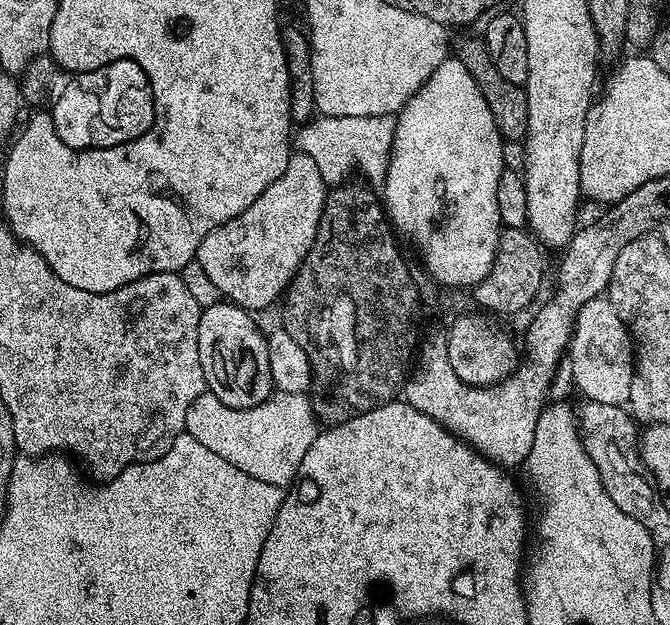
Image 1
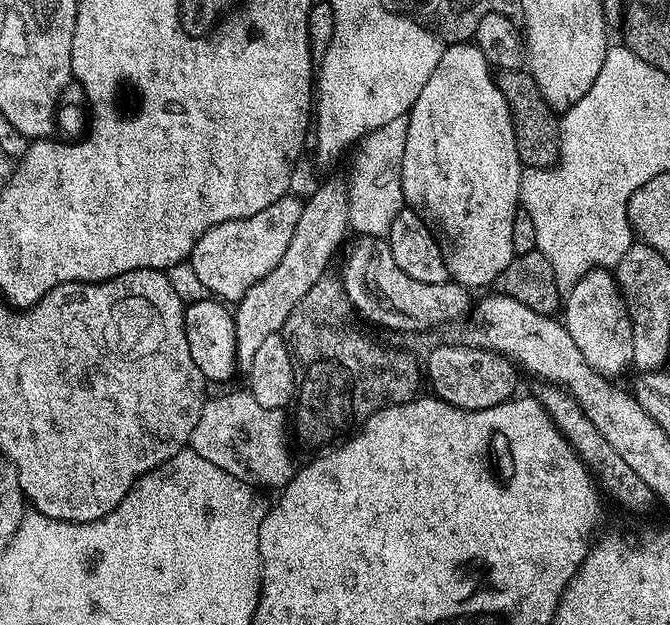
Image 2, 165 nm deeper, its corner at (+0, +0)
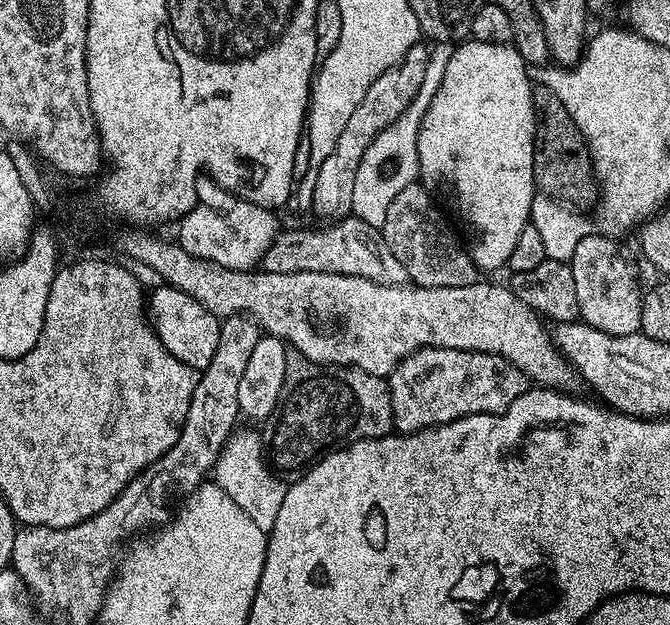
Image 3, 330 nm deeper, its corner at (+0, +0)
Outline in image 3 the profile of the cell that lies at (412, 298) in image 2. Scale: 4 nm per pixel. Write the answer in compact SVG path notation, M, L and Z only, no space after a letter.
M347 215L327 225L329 228L296 228L293 232L281 231L274 238L270 250L262 261L265 272L294 274L295 272L321 272L322 274L346 274L366 278L379 284L409 283L406 266L390 254L384 246L381 229L362 222L354 215Z

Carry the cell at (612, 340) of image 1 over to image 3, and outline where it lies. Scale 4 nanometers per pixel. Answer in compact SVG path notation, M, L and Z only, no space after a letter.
M593 234L578 242L571 258L574 286L578 289L580 320L606 334L625 336L640 331L642 287L636 281L636 268L610 236Z

